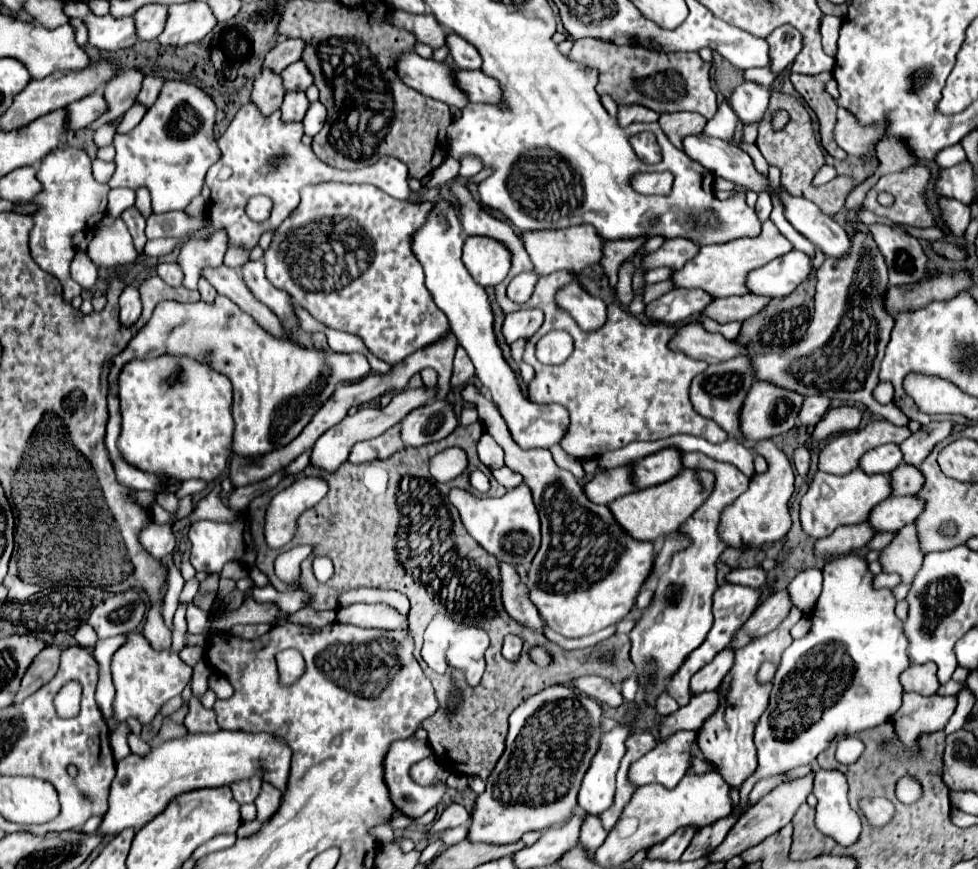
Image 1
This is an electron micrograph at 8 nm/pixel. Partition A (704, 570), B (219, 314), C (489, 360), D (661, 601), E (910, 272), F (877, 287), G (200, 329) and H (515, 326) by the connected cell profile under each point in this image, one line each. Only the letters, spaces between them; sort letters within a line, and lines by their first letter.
A D
B G
C
E
F
H

